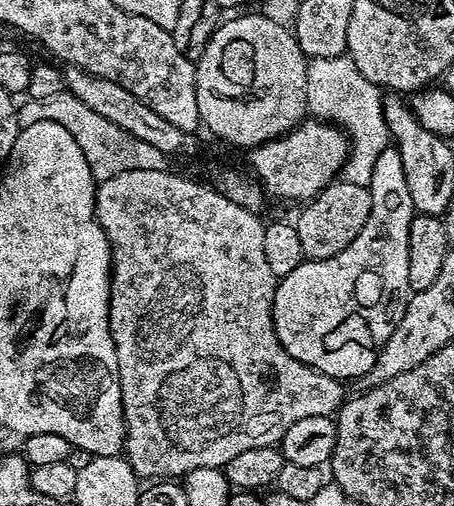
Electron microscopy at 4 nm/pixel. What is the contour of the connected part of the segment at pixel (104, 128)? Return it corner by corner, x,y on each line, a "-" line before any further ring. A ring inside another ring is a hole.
63,92
58,97
47,102
28,101
27,106
20,105
17,113
23,126
37,124
38,122
56,122
61,124
73,136
85,156
85,160
91,169
92,178
99,182
109,180
109,176
117,176
117,172
129,172
130,170
161,170
165,166
165,156
145,144
145,140
137,140
129,136
117,124
109,124
105,116
97,116
81,100
73,95

